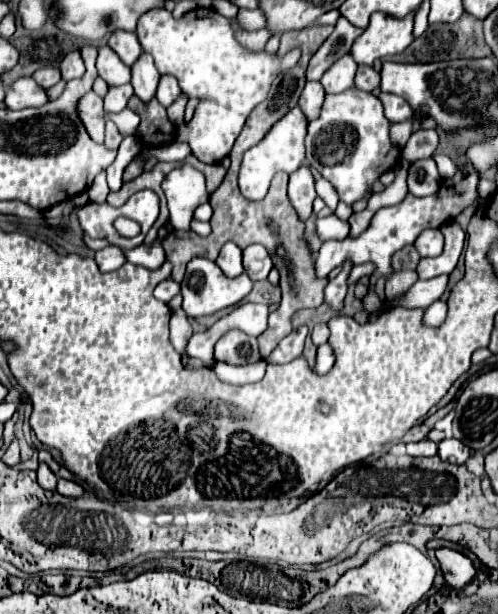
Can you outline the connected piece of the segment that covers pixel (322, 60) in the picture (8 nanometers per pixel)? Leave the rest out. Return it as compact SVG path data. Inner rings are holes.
M339 17L335 31L327 37L327 41L319 47L319 51L311 57L309 67L307 67L307 81L321 81L325 69L333 65L333 61L341 59L345 53L349 53L353 41L361 35L363 31L355 25L351 25L345 17Z

